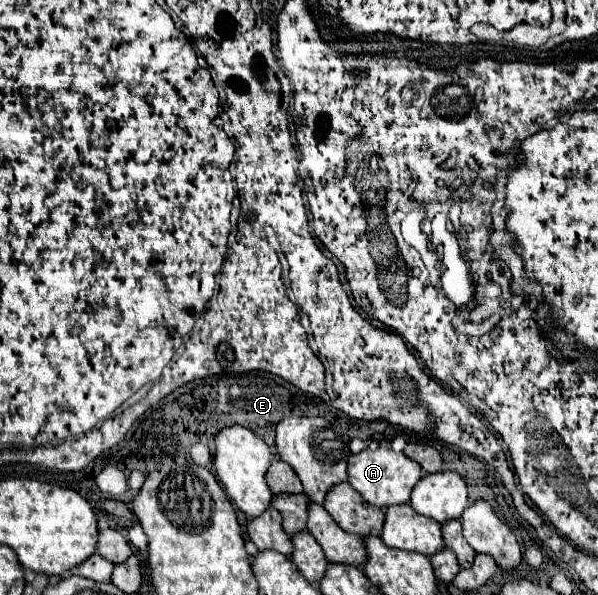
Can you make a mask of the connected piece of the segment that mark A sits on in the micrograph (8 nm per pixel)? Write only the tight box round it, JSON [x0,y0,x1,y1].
[347,445,421,509]

